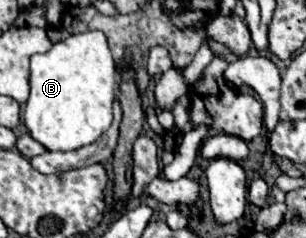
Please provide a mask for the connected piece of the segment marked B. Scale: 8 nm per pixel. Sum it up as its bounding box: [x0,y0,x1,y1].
[23,31,117,151]

